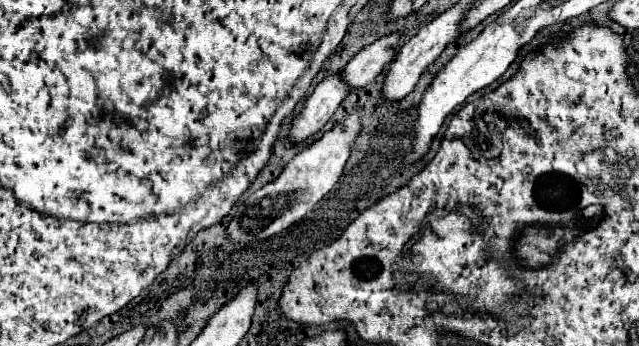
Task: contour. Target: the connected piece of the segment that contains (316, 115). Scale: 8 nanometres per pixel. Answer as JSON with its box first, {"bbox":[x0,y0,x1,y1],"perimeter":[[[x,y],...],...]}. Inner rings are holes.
{"bbox":[290,71,350,143],"perimeter":[[[342,71],[330,77],[324,77],[316,85],[310,99],[306,101],[306,107],[302,109],[302,113],[292,121],[290,139],[294,143],[306,141],[316,131],[320,131],[348,93],[350,93],[350,87],[346,87],[346,81],[342,79]]]}

